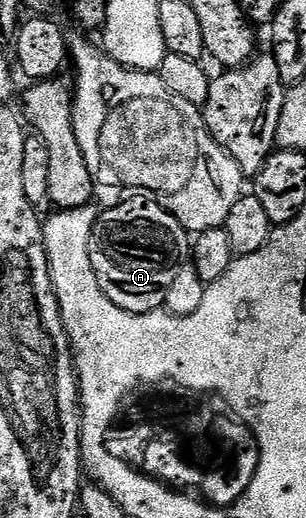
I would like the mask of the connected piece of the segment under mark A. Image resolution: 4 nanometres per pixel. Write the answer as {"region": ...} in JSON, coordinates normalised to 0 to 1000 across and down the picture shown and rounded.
{"region":[[[454,373],[415,380],[405,392],[320,409],[284,486],[324,556],[395,597],[438,608],[471,608],[533,593],[588,508],[618,485],[618,450],[516,388]]]}

